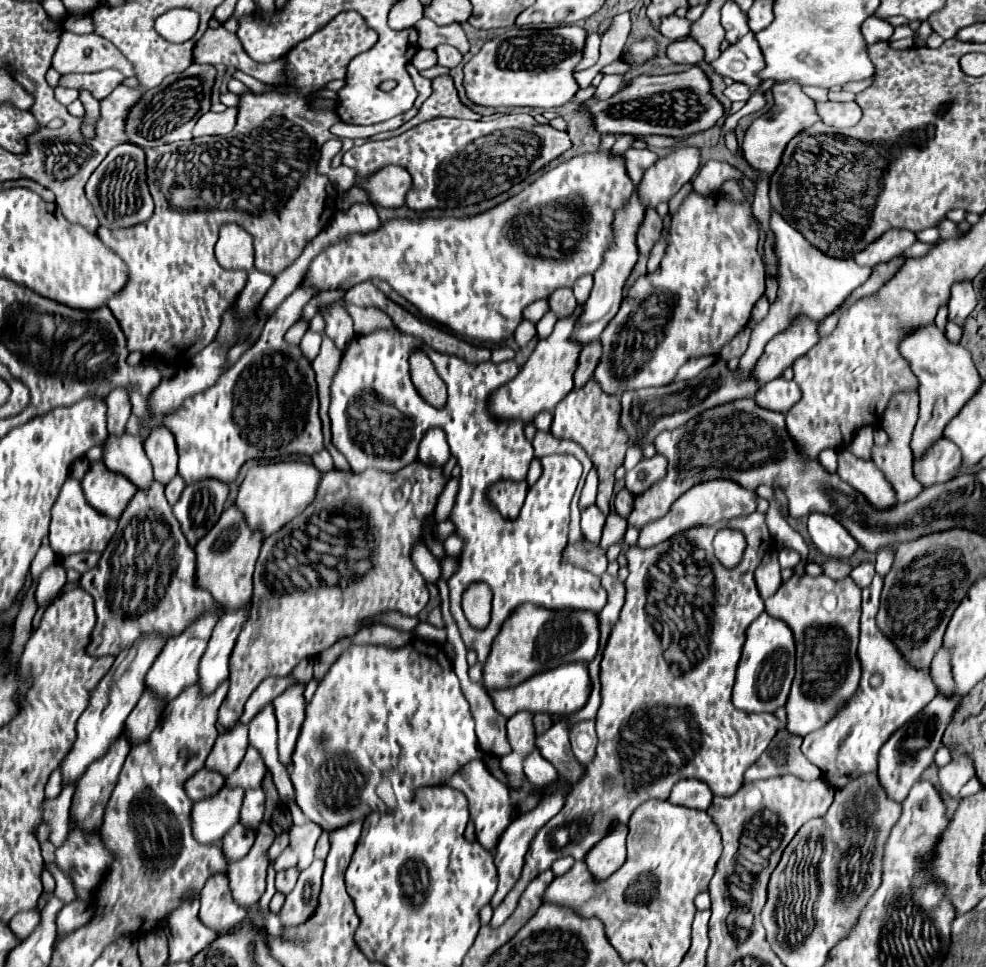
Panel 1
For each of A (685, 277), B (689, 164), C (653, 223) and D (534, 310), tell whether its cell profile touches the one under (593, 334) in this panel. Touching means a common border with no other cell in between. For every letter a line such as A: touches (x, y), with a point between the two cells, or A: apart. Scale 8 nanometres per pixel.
A: touches (613, 314)
B: touches (640, 199)
C: touches (636, 233)
D: apart

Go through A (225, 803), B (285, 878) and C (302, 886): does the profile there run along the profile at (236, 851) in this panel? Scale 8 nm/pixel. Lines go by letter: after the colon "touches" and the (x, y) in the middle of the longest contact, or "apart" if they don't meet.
A: touches (226, 832)
B: apart
C: apart

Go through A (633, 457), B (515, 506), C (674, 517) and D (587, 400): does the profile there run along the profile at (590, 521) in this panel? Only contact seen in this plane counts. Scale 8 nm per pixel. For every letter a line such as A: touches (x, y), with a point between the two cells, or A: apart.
A: apart
B: apart
C: apart
D: touches (600, 511)

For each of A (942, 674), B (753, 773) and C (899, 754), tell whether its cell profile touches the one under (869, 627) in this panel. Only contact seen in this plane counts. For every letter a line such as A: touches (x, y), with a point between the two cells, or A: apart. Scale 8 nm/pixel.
A: touches (933, 682)
B: touches (804, 754)
C: touches (899, 728)

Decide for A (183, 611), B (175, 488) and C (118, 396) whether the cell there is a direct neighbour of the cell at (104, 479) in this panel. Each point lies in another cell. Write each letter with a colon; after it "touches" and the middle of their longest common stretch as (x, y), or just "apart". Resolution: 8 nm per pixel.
A: touches (126, 505)
B: apart
C: apart

